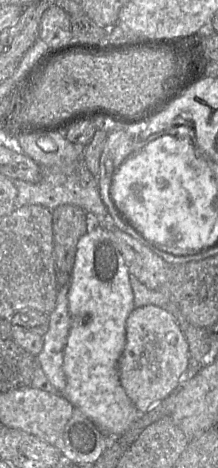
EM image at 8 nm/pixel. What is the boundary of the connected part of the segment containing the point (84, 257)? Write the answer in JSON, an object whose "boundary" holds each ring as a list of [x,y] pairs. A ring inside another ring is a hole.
{"boundary":[[[95,226],[80,237],[69,284],[71,326],[63,362],[66,387],[61,394],[103,434],[119,437],[140,412],[119,380],[118,361],[126,343],[126,320],[135,305],[130,273],[110,230]]]}

